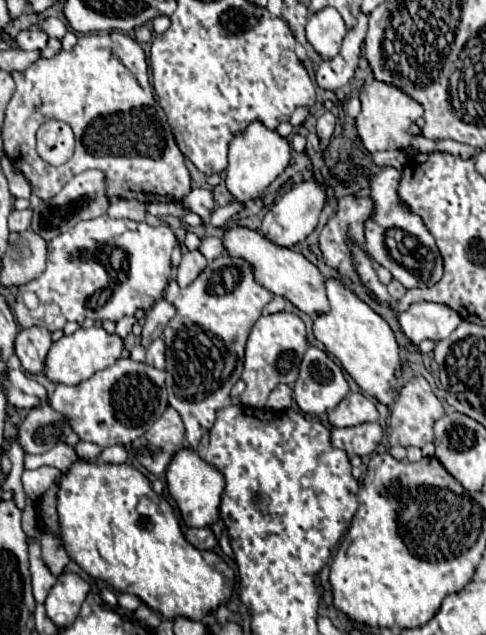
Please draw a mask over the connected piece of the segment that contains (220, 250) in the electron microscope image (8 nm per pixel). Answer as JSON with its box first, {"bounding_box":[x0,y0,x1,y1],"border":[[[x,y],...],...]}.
{"bounding_box":[199,236,225,260],"border":[[[207,236],[201,240],[201,246],[199,246],[199,252],[207,258],[207,260],[213,260],[221,254],[225,254],[225,248],[223,248],[223,242],[221,238],[215,238],[215,236]]]}

